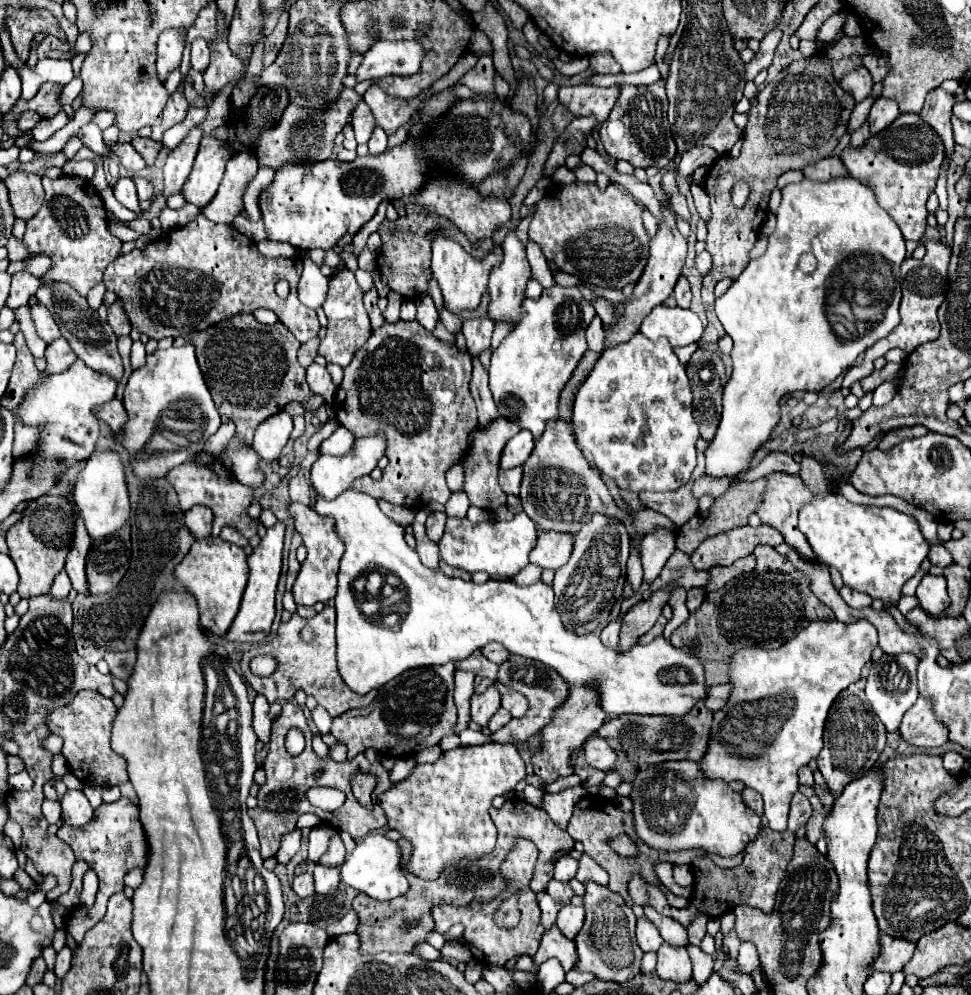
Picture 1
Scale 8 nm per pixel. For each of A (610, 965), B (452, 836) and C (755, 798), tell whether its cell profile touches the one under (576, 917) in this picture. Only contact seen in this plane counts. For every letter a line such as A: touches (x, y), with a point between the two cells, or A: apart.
A: touches (583, 921)
B: apart
C: apart

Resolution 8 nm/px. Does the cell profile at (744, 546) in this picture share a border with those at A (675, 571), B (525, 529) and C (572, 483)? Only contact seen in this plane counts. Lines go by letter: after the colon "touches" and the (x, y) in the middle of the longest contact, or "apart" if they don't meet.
A: touches (695, 568)
B: apart
C: apart

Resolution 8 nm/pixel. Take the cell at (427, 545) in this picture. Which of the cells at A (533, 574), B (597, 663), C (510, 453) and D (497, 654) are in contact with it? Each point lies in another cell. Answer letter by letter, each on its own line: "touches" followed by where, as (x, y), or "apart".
A: apart
B: touches (422, 562)
C: apart
D: apart

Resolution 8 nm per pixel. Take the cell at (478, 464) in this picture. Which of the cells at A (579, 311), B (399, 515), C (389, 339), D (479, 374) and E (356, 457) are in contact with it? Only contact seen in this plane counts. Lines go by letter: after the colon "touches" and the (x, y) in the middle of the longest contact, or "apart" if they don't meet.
A: touches (511, 420)
B: apart
C: touches (465, 451)
D: touches (489, 423)
E: apart

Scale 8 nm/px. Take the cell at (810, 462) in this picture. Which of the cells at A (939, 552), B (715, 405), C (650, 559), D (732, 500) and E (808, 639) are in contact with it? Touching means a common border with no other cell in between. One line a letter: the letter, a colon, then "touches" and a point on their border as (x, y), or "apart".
A: apart
B: apart
C: apart
D: apart
E: apart

